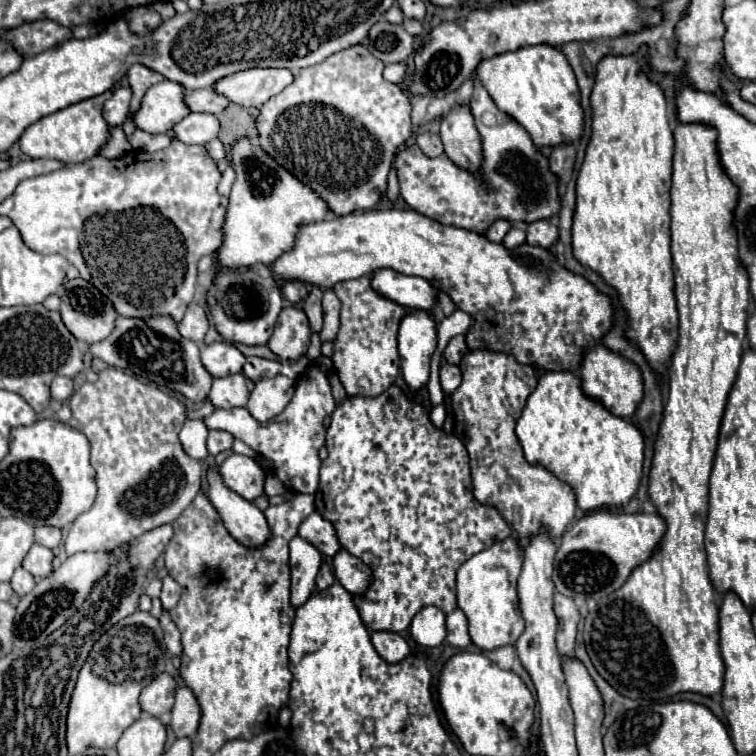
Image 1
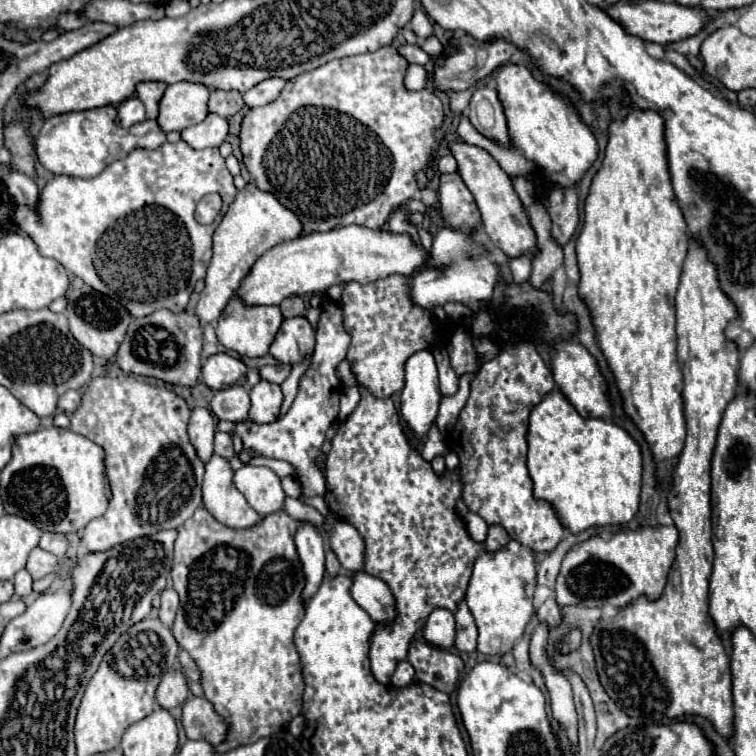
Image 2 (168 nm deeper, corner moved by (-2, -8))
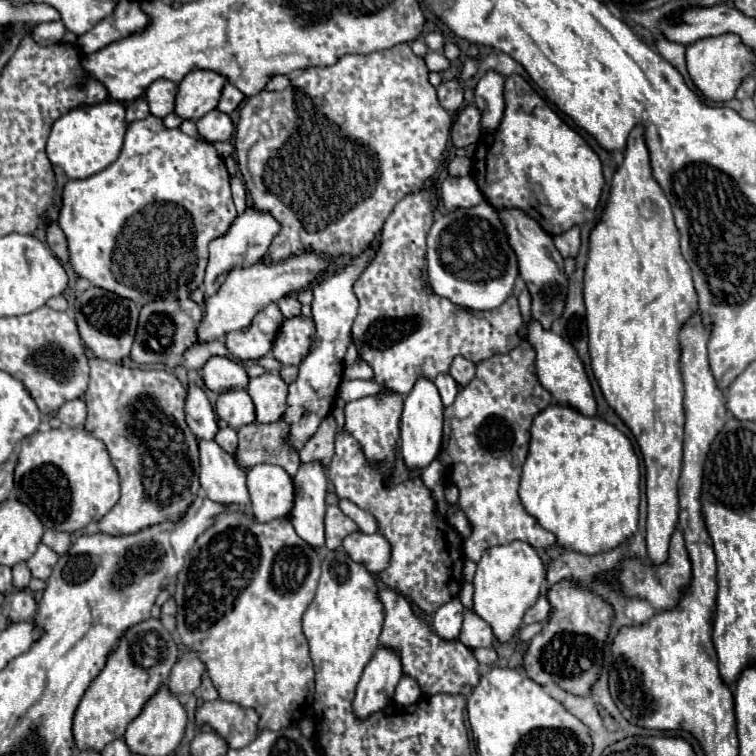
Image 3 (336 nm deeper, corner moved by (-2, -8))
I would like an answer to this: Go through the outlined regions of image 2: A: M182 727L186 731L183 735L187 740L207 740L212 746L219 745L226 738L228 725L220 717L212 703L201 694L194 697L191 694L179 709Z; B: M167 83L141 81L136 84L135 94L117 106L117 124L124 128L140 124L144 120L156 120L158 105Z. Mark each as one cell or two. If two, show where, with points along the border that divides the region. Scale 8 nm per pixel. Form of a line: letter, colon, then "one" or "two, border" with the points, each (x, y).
A: one
B: two, border (135, 93), (143, 105), (146, 119)

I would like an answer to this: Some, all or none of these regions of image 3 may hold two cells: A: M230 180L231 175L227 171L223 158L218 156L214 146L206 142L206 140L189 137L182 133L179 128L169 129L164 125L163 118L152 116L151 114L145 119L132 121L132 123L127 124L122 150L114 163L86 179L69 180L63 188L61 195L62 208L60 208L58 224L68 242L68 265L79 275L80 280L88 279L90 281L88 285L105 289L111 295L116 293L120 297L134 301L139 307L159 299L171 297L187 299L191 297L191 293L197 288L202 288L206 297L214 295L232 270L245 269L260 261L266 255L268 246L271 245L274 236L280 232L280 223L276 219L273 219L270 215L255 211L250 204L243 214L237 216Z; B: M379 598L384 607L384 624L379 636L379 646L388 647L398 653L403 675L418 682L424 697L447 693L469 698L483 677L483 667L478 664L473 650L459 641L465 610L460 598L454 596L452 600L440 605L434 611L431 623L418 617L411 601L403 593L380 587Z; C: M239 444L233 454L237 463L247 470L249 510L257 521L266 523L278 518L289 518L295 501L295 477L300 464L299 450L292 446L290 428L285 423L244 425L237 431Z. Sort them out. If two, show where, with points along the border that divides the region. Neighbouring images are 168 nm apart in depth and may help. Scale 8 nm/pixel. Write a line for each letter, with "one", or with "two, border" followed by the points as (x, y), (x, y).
A: two, border (237, 216), (221, 236), (215, 237), (208, 244), (208, 260), (204, 269), (202, 287)
B: two, border (431, 623), (430, 625), (433, 630), (441, 638), (458, 640)
C: two, border (247, 470), (258, 463), (270, 462), (279, 464), (292, 477)

